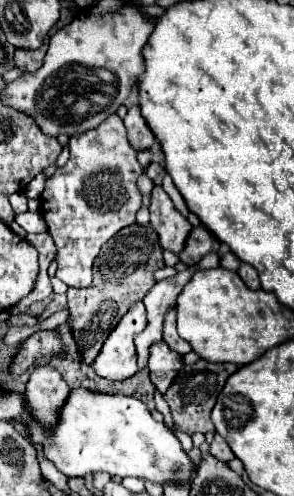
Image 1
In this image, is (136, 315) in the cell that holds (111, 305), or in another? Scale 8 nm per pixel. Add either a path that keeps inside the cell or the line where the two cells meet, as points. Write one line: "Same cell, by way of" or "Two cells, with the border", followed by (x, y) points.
Two cells, with the border (92, 364), (110, 331), (116, 327), (118, 321), (121, 321), (126, 311), (136, 301), (142, 300)

